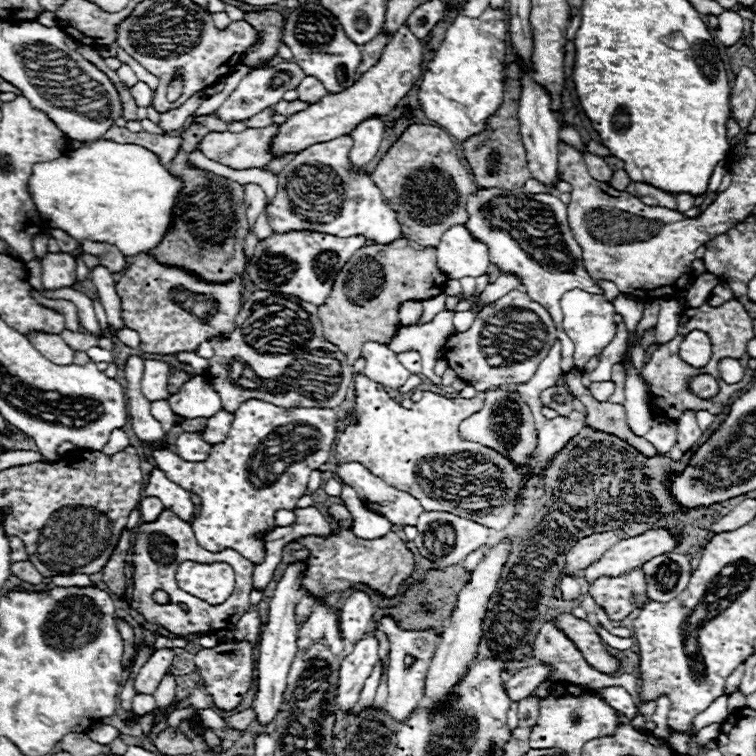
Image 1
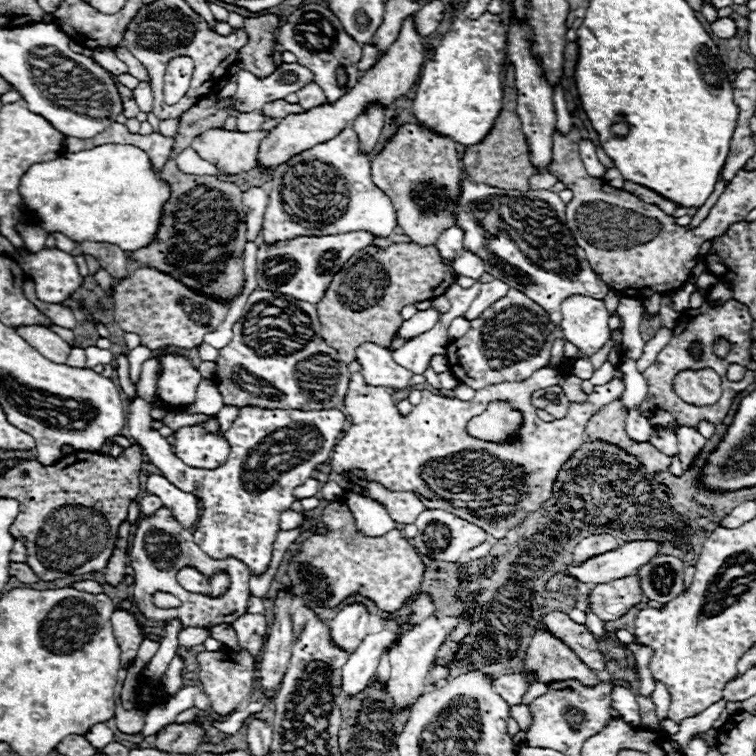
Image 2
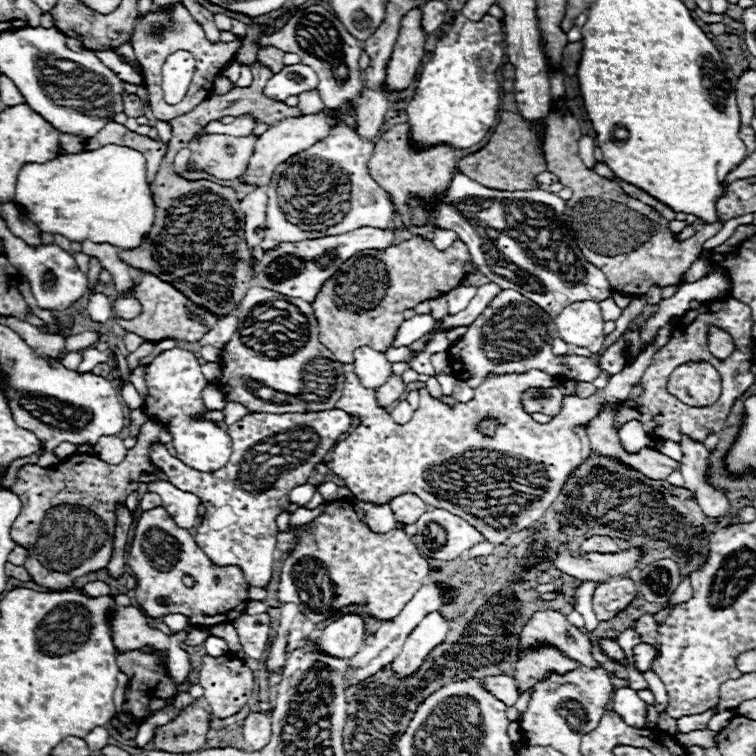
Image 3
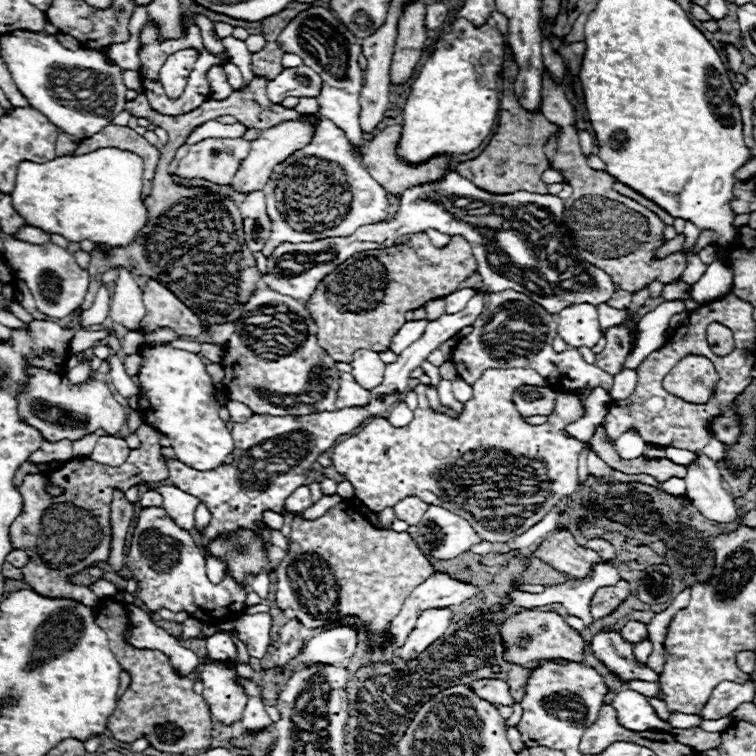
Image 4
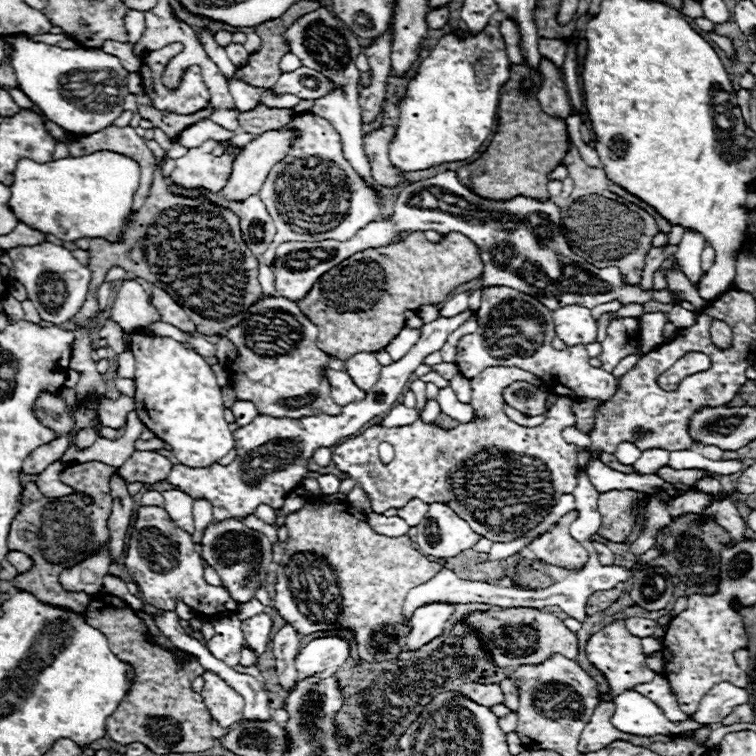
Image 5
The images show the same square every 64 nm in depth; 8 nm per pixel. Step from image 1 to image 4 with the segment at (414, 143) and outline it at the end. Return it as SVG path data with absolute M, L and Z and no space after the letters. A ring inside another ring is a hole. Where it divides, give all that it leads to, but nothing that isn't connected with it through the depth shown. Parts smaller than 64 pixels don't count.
M396 124L396 126L388 126L384 128L382 132L378 132L374 138L366 140L364 142L364 164L370 172L370 176L382 184L382 188L386 188L386 192L390 194L400 194L404 192L406 188L412 188L414 184L424 184L428 180L440 180L442 174L446 172L446 162L448 162L448 156L438 156L434 160L428 160L426 164L420 164L420 166L406 166L402 164L396 156L394 156L394 148L400 140L400 134L402 134L402 126Z

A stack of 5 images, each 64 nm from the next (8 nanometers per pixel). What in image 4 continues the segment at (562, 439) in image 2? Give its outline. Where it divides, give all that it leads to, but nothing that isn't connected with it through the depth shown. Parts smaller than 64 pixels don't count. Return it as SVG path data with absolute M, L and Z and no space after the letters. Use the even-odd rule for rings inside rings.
M490 368L474 382L474 396L464 404L464 412L450 418L446 414L432 412L426 400L426 386L418 384L414 388L414 392L418 394L418 408L414 410L414 420L408 426L394 428L386 418L372 418L354 436L332 448L332 466L352 482L356 496L364 500L364 504L372 512L390 508L406 496L418 496L426 500L426 504L442 504L444 508L450 508L450 512L468 520L482 540L494 544L508 542L510 538L524 534L528 528L540 522L562 496L576 490L578 456L582 450L582 444L578 440L566 438L562 434L568 424L580 418L580 398L576 394L558 396L554 412L548 416L546 424L530 426L522 420L510 400L514 388L523 385L550 386L549 382L532 370ZM622 370L614 376L614 388L610 390L610 396L612 398L626 398L630 396L630 392L634 390L634 384L636 384L638 376L636 376L636 370ZM340 374L340 390L336 396L336 408L346 408L354 404L368 404L370 392L358 386L352 374Z

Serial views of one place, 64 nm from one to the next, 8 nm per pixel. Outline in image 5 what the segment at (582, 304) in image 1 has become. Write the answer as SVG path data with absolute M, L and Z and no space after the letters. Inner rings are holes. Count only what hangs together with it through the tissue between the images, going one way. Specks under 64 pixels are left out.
M564 306L552 312L556 336L566 342L566 346L574 344L592 344L596 340L596 322L590 316L588 308L582 306Z

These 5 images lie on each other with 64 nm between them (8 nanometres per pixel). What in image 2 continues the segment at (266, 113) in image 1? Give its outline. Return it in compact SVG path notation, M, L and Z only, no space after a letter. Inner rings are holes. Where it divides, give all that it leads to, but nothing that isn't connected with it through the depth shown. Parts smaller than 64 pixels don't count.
M248 112L248 114L238 114L236 116L236 130L238 132L252 132L260 130L260 126L266 122L266 118L260 112Z

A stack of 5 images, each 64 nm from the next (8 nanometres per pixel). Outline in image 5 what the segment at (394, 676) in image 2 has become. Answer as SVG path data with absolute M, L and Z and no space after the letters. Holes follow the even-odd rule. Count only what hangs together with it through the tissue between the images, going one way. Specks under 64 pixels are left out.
M434 602L416 608L412 616L412 632L406 636L406 650L418 650L420 646L438 638L452 614L454 604L448 602Z

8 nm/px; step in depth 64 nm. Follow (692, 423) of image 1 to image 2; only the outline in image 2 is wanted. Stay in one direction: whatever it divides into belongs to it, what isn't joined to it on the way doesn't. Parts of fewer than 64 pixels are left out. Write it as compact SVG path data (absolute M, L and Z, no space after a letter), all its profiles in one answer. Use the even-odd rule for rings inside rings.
M680 428L678 430L678 450L680 450L682 470L688 470L692 466L692 462L704 450L704 444L706 444L706 440L700 432L690 430L690 428Z

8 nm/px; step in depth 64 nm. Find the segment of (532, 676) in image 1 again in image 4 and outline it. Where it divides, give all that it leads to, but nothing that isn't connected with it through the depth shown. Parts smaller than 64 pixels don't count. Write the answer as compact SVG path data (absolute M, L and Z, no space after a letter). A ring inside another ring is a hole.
M474 680L468 684L478 698L488 700L492 704L502 704L502 706L512 706L514 700L510 696L508 684L504 680Z

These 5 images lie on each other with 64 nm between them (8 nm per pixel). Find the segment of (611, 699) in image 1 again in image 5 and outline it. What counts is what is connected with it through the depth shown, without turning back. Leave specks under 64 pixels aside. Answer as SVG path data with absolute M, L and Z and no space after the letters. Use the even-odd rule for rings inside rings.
M630 690L614 700L616 712L612 716L612 724L634 736L676 736L694 728L702 728L696 722L670 722L664 712L646 696Z

